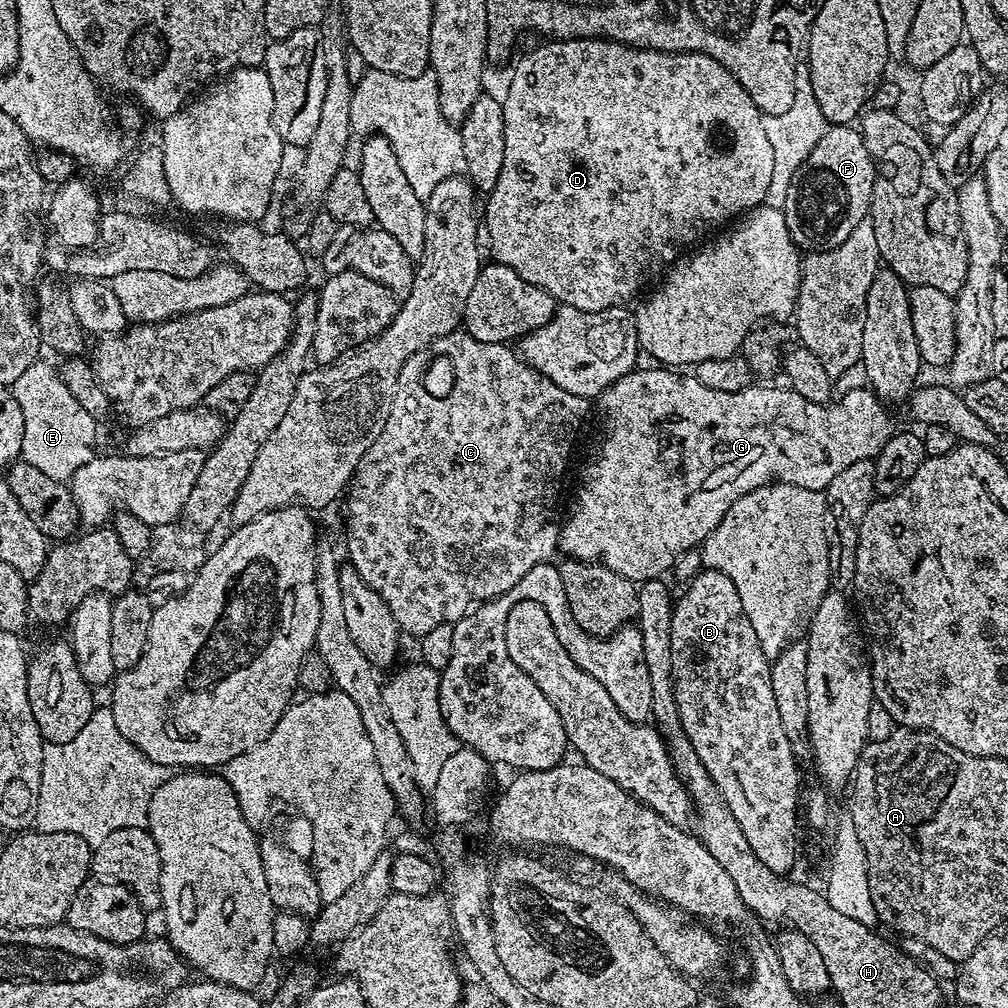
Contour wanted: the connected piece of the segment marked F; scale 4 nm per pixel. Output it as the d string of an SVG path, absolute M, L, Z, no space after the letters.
M846 124L825 127L818 146L810 150L806 162L792 179L782 209L786 230L790 230L790 238L797 248L811 254L842 246L854 226L869 215L877 175L876 159L866 148L863 134Z

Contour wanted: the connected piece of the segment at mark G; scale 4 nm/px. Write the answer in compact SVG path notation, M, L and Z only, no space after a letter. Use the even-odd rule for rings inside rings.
M668 366L652 367L656 368L637 367L600 393L598 403L600 403L600 412L604 415L604 441L600 444L600 453L597 454L596 461L586 465L584 473L580 476L580 485L577 486L576 497L572 500L572 509L569 510L565 520L563 517L560 524L558 545L559 551L565 552L563 554L565 557L573 560L597 561L633 582L661 579L665 575L663 572L670 571L683 552L688 552L691 548L699 549L706 537L718 526L718 522L722 522L726 510L730 510L730 506L738 502L738 498L750 494L750 490L766 488L770 484L779 482L802 486L815 492L824 492L830 486L830 482L834 482L834 478L838 478L838 474L846 470L846 466L854 466L854 462L863 460L875 461L882 446L886 446L886 442L894 434L892 416L887 412L889 409L885 401L879 400L875 392L867 386L850 389L841 400L836 398L826 404L815 404L802 398L802 394L793 392L787 386L781 388L753 386L746 390L738 390L734 394L726 394L710 390L710 386L702 386L702 382L698 382L695 375L683 376L680 373L683 371L673 370Z

